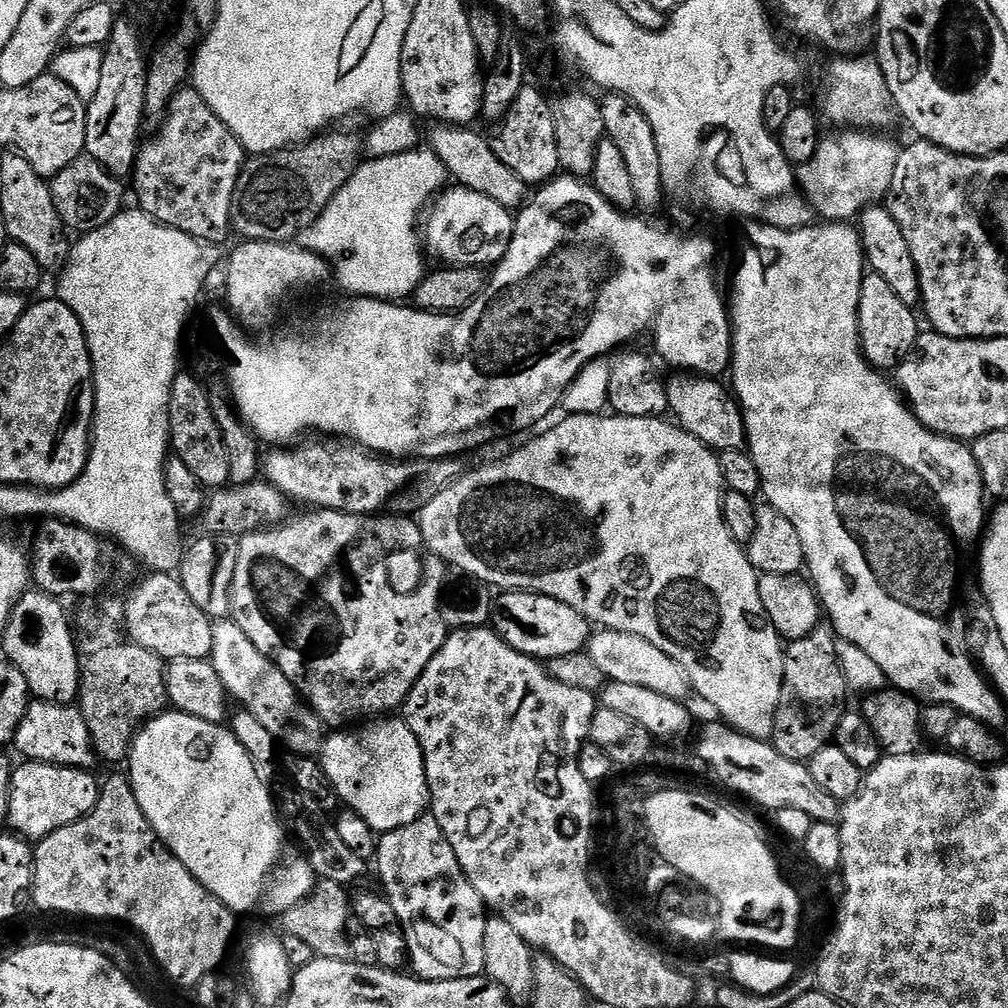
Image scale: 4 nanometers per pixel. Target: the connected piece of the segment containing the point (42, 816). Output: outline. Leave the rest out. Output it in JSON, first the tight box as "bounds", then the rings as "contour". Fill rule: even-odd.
{"bounds":[7,763,102,842],"contour":[[[17,763],[10,782],[10,806],[7,827],[29,842],[45,840],[54,830],[78,822],[94,810],[102,791],[101,781],[83,768],[67,768],[57,764]]]}

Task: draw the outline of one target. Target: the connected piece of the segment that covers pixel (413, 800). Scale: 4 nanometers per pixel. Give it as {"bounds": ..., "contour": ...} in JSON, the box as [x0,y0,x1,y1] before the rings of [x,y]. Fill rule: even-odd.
{"bounds":[318,718,430,832],"contour":[[[380,718],[351,730],[333,732],[318,753],[319,762],[336,795],[351,811],[366,818],[373,832],[393,832],[425,815],[430,797],[424,759],[418,738],[414,738],[404,719]]]}

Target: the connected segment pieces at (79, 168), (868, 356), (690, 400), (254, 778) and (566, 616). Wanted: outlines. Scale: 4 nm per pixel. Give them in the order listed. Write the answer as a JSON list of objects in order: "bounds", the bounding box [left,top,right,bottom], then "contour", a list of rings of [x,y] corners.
[{"bounds":[51,156,125,234],"contour":[[[80,156],[66,170],[51,177],[52,197],[65,229],[76,234],[93,232],[98,226],[106,226],[125,207],[124,188],[117,177],[111,176],[94,158]]]},{"bounds":[856,271,922,370],"contour":[[[869,271],[862,282],[862,290],[860,291],[860,312],[856,317],[860,323],[860,351],[864,353],[864,359],[877,370],[895,370],[900,367],[901,362],[910,354],[910,350],[914,346],[914,342],[919,338],[922,325],[916,321],[917,313],[906,306],[906,302],[902,302],[902,298],[898,298],[898,294],[894,294],[894,290],[890,290],[890,286],[883,278],[878,278],[878,274]]]},{"bounds":[666,374,748,453],"contour":[[[676,374],[666,384],[668,412],[674,417],[675,423],[717,453],[744,448],[748,439],[739,403],[734,399],[733,393],[725,385],[724,389],[720,383],[719,379],[699,374]]]},{"bounds":[126,710,318,918],"contour":[[[165,710],[153,720],[149,720],[136,733],[136,739],[132,742],[132,751],[128,753],[126,768],[129,768],[127,771],[130,773],[134,798],[138,798],[138,806],[142,806],[142,814],[146,814],[150,826],[160,836],[160,841],[174,853],[178,862],[182,862],[182,866],[186,866],[186,870],[190,870],[190,874],[194,874],[194,878],[198,878],[198,882],[202,882],[202,886],[206,886],[206,890],[210,890],[210,894],[217,896],[234,914],[239,914],[241,917],[244,915],[280,918],[286,910],[298,906],[298,902],[307,898],[316,887],[318,877],[312,871],[312,864],[307,855],[290,839],[289,829],[285,827],[278,815],[278,804],[274,799],[274,792],[272,796],[271,790],[264,785],[264,780],[260,777],[263,776],[261,769],[256,768],[252,761],[252,752],[244,748],[242,742],[238,742],[238,738],[234,738],[231,727],[224,724],[211,724],[185,712]]]},{"bounds":[490,590,594,662],"contour":[[[515,590],[501,591],[495,597],[490,624],[514,650],[541,662],[584,652],[594,632],[593,625],[581,612],[574,610],[574,606],[566,606],[566,602],[536,592]]]}]

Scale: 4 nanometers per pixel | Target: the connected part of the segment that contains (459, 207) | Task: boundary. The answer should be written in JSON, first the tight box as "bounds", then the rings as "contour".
{"bounds":[422,186,513,268],"contour":[[[459,186],[449,187],[435,197],[427,216],[428,225],[425,228],[423,225],[422,240],[427,255],[431,259],[433,256],[440,260],[436,262],[441,265],[454,268],[495,266],[504,257],[506,250],[510,250],[513,213],[494,202],[494,198],[486,198],[486,194]]]}

